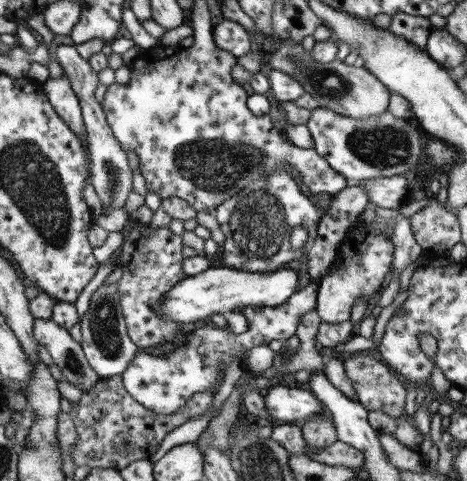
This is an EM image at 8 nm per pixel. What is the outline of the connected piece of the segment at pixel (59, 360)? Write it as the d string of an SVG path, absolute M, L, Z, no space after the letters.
M35 318L35 338L47 349L57 367L61 368L63 378L82 393L91 391L103 379L89 365L82 345L73 340L68 328L53 320Z

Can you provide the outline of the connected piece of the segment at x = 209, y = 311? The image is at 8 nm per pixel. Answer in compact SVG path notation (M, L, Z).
M225 266L211 267L201 274L183 280L163 300L161 317L167 321L193 322L200 325L209 321L213 314L227 314L247 308L276 309L279 305L291 304L297 295L295 290L299 286L299 278L295 270L280 268L275 272L247 272Z

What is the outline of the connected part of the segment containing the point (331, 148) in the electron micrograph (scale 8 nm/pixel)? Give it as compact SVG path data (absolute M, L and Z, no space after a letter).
M317 107L310 112L307 122L304 124L313 139L313 150L318 153L335 172L345 177L349 182L357 182L377 177L392 177L404 175L408 170L415 172L418 168L423 153L424 134L414 121L405 121L395 118L387 109L377 117L367 119L355 119L343 116L341 113L331 111L325 107Z

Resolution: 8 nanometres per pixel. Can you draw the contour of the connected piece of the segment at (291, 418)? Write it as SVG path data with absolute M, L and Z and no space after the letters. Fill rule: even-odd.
M277 385L271 386L263 392L263 395L267 412L275 420L301 424L315 415L325 413L325 406L310 391Z

